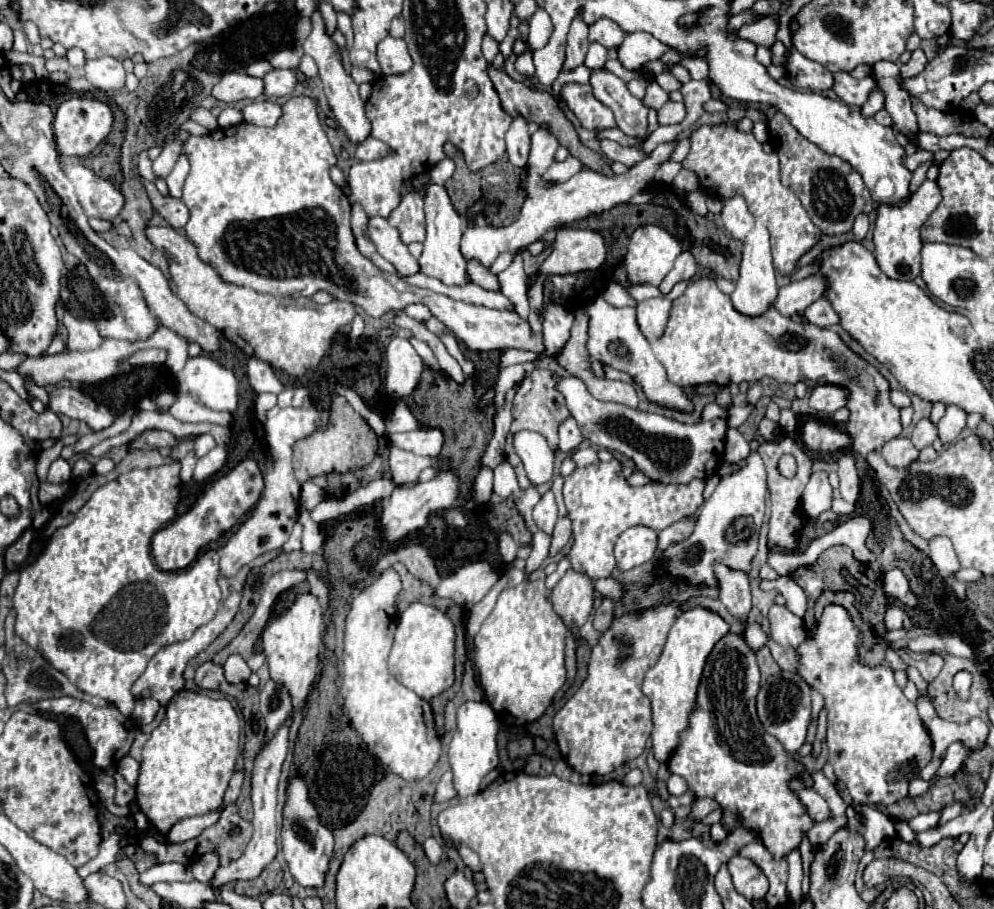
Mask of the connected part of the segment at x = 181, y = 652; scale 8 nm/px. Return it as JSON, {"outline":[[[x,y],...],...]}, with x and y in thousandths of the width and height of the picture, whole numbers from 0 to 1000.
{"outline":[[[244,624],[237,633],[231,636],[221,635],[219,637],[219,642],[223,651],[223,661],[227,662],[224,662],[223,667],[221,667],[221,671],[217,673],[217,678],[215,678],[209,686],[201,689],[201,691],[195,695],[193,702],[163,713],[163,715],[151,726],[147,739],[145,739],[145,741],[135,750],[135,755],[133,755],[133,763],[135,763],[137,768],[139,768],[139,766],[141,766],[141,768],[157,768],[163,777],[167,777],[167,774],[171,772],[171,768],[185,757],[185,744],[183,744],[183,741],[185,741],[187,730],[189,730],[197,719],[201,719],[219,697],[223,697],[225,691],[233,684],[233,680],[235,680],[235,675],[237,675],[237,671],[239,671],[239,667],[241,667],[241,658],[243,658],[239,652],[243,655],[243,649],[251,629],[252,624]]]}

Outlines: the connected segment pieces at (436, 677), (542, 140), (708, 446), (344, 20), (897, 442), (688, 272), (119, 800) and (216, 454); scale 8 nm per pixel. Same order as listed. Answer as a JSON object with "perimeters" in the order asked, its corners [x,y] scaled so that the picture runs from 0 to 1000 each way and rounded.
{"perimeters":[[[[423,662],[412,664],[402,678],[396,711],[390,724],[392,741],[423,768],[433,770],[457,752],[457,686],[441,671]]],[[[541,141],[535,147],[535,165],[533,165],[531,183],[537,185],[541,191],[545,191],[557,178],[557,169],[561,161],[563,158],[557,147],[553,147],[549,141]]],[[[567,414],[559,420],[559,429],[567,436],[575,460],[581,464],[588,482],[598,491],[614,497],[624,497],[638,506],[640,515],[652,526],[666,532],[692,532],[698,526],[712,526],[724,513],[728,502],[730,462],[720,460],[716,464],[704,464],[700,469],[684,466],[680,462],[644,453],[626,444],[600,440],[590,422],[577,414]]],[[[340,15],[340,33],[346,37],[348,42],[348,55],[354,53],[354,24],[352,24],[352,18],[350,15]]],[[[899,482],[887,491],[887,502],[895,513],[913,515],[924,504],[924,495],[913,482]]],[[[686,277],[686,279],[680,284],[678,295],[672,299],[672,304],[670,304],[670,306],[666,308],[666,312],[662,315],[662,319],[664,319],[666,323],[672,323],[672,321],[678,317],[678,312],[682,312],[682,310],[686,310],[686,308],[694,308],[694,306],[700,301],[700,297],[702,297],[702,293],[700,293],[698,282],[696,282],[694,277]]],[[[115,851],[115,856],[121,856],[117,860],[117,884],[129,884],[135,878],[135,867],[127,862],[127,858],[121,851]]],[[[217,491],[209,502],[205,502],[205,504],[199,506],[195,526],[197,526],[199,530],[207,528],[207,524],[213,524],[215,519],[219,519],[219,517],[223,515],[225,506],[227,506],[227,497],[225,497],[225,493],[223,493],[223,491]]]]}

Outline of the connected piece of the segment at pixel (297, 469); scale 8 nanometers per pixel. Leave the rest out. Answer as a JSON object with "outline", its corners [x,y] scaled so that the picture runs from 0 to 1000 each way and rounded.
{"outline":[[[338,436],[332,444],[334,451],[334,466],[328,475],[316,475],[314,480],[300,484],[296,488],[296,521],[300,524],[300,530],[310,530],[318,524],[326,521],[348,521],[358,515],[370,513],[380,497],[380,480],[370,469],[370,464],[356,453],[356,449],[350,444],[346,436]]]}

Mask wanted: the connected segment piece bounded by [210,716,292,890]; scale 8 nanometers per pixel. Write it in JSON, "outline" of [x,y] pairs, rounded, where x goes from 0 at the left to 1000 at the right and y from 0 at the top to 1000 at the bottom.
{"outline":[[[294,788],[292,792],[288,792],[288,796],[284,796],[284,801],[280,801],[280,805],[276,805],[276,810],[266,818],[266,823],[262,825],[262,829],[258,832],[258,838],[256,838],[256,847],[254,847],[254,887],[256,887],[256,902],[254,902],[254,909],[256,909],[256,917],[254,917],[254,924],[249,926],[245,939],[229,950],[229,953],[221,953],[213,968],[211,968],[211,975],[213,979],[221,979],[223,975],[231,972],[231,970],[239,970],[239,968],[256,968],[262,964],[262,959],[278,944],[278,884],[280,884],[280,878],[278,878],[278,871],[280,871],[280,858],[282,858],[282,847],[284,847],[284,840],[286,840],[286,834],[290,829],[290,801],[294,796]]]}

